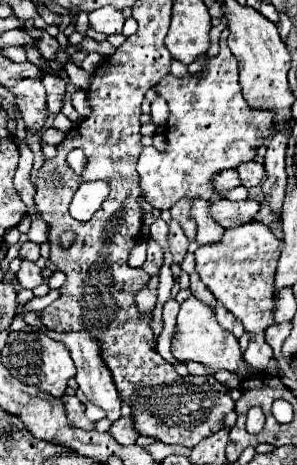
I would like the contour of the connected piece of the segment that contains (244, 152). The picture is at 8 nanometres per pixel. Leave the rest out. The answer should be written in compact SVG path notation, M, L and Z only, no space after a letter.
M224 29L224 35L220 39L220 53L218 57L208 61L208 73L202 79L194 75L194 77L188 77L186 83L178 83L176 77L166 75L162 83L154 87L156 93L164 97L170 107L170 117L166 123L168 147L164 151L155 151L153 146L144 146L138 158L138 165L140 165L140 171L150 171L150 173L138 173L138 175L140 175L140 189L144 199L156 209L170 209L182 197L188 197L188 199L200 197L200 199L212 201L214 185L208 185L212 183L212 175L224 169L236 169L238 165L252 161L256 155L256 149L272 133L270 121L274 119L274 113L266 113L266 111L262 113L262 111L250 109L242 97L238 61L226 45L226 33L228 31Z

